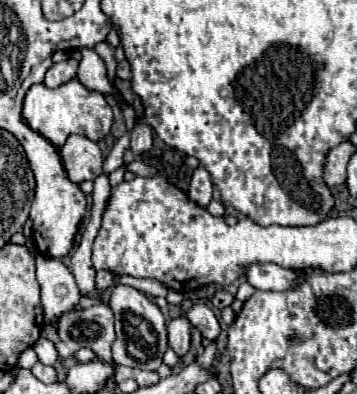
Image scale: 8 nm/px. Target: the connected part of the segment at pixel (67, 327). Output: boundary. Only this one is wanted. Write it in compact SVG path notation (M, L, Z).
M100 303L82 311L68 311L56 323L60 337L56 349L60 357L72 357L78 349L88 347L102 361L112 359L114 315L108 305Z

